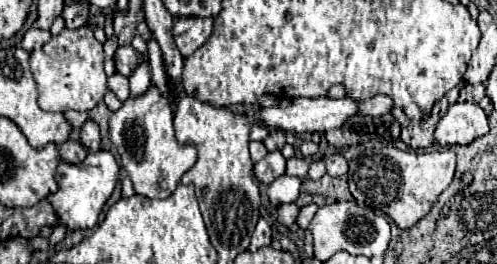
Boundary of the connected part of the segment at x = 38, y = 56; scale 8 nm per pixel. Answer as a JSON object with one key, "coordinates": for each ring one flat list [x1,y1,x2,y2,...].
{"coordinates":[[83,26,83,30,63,30,59,36,53,36,41,50,31,54,31,72,39,90,39,106,49,112,79,110,89,112,97,102,103,100,107,92,107,76,103,70,103,44,97,42,93,32]]}

